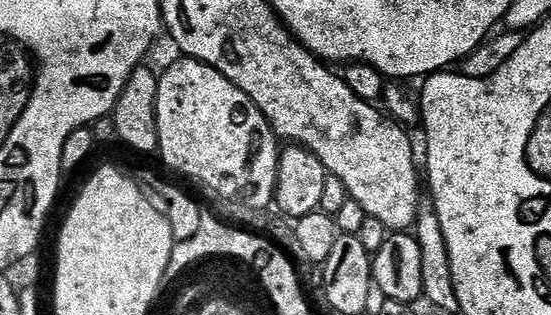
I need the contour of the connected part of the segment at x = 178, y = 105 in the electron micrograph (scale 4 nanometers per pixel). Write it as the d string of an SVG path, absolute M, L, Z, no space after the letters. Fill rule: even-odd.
M181 57L178 60L178 63L171 64L165 72L162 70L157 81L157 132L159 133L157 151L162 161L173 171L178 171L189 179L198 179L203 186L210 187L215 194L222 195L225 199L249 199L250 205L257 211L263 210L268 203L270 206L277 193L277 160L279 158L279 140L273 134L273 127L265 120L261 110L249 100L247 93L243 93L230 79L223 77L223 73L219 73L211 65L201 63L197 59Z

